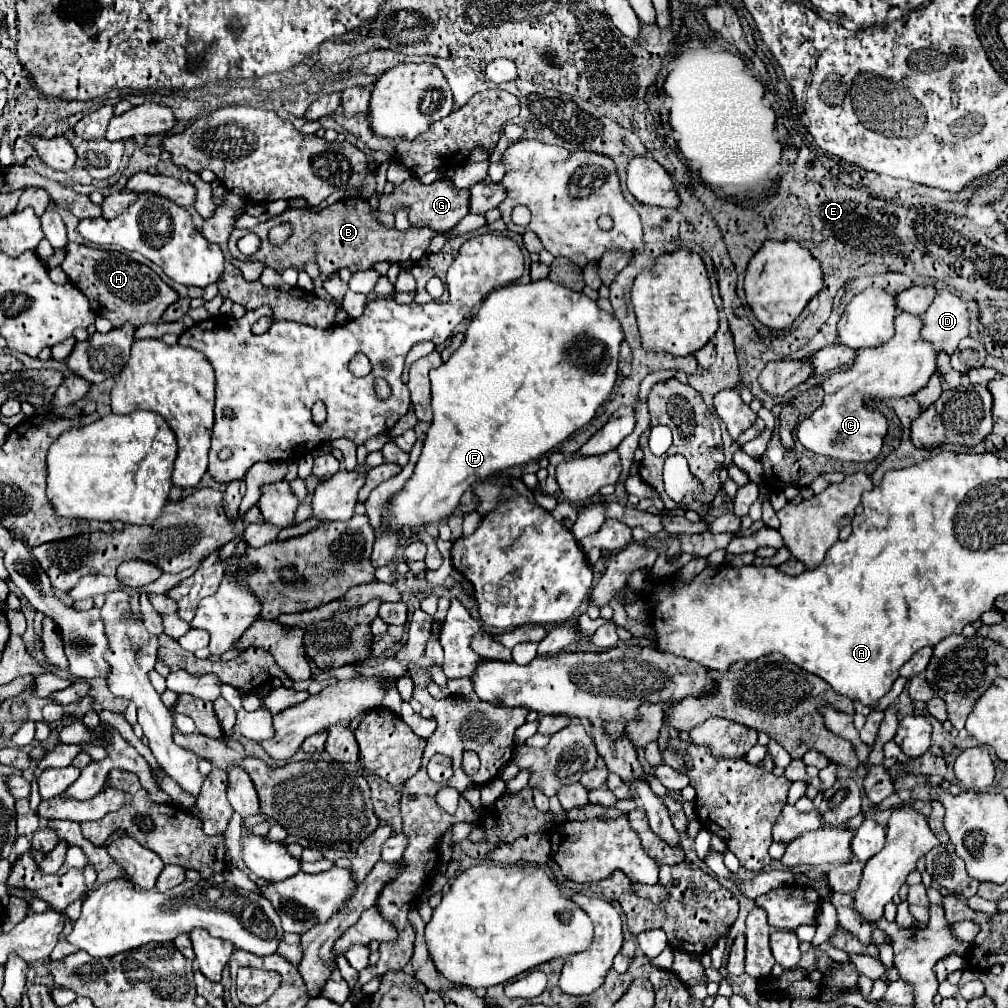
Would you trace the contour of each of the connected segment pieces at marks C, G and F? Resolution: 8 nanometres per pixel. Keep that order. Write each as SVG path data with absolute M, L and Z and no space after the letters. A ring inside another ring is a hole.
M900 311L896 315L896 333L890 341L878 347L862 349L856 357L856 367L852 371L835 373L826 379L821 387L824 390L824 403L816 409L808 419L796 425L798 441L830 459L840 461L872 461L882 451L882 441L886 437L886 419L874 409L866 407L866 399L872 401L890 401L894 397L906 397L920 391L930 375L936 371L936 351L926 343L920 335L922 319L918 315L910 315ZM854 373L854 379L849 375ZM838 390L838 391L837 391Z
M408 177L402 181L390 195L380 197L380 211L392 211L396 213L402 205L410 207L410 223L416 227L430 227L434 231L450 231L456 227L456 223L470 213L470 189L458 189L452 181L434 181L430 185L420 183L414 177Z
M550 279L532 281L528 285L514 283L492 291L468 325L464 343L444 365L430 371L434 421L426 435L414 475L404 489L392 497L382 527L388 523L390 533L398 533L404 527L418 531L418 527L440 523L454 513L462 493L478 479L486 481L498 471L536 461L574 431L588 425L596 415L596 409L614 389L622 341L622 325L612 313L602 311L596 301L584 293L566 289ZM574 337L588 337L582 345L600 345L604 357L596 361L594 367L578 365L572 351L568 353L568 347L574 347Z

